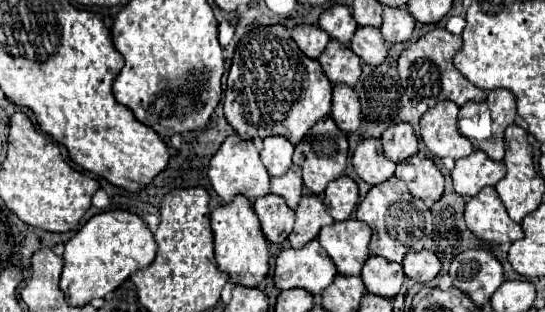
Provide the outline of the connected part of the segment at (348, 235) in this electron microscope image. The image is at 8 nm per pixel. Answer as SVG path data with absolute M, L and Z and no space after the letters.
M357 218L333 222L331 226L321 228L317 240L335 262L339 274L343 276L361 274L361 268L369 258L367 244L371 240L371 232L367 224L361 224Z

